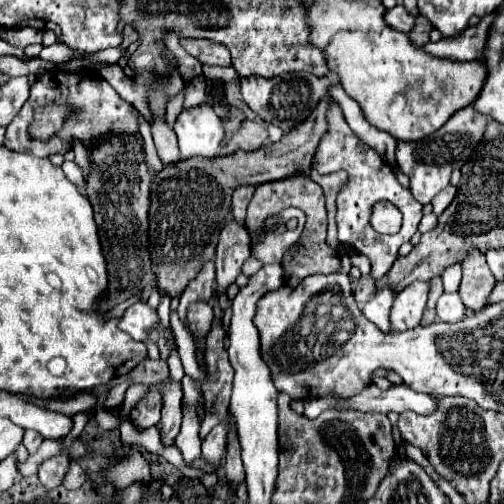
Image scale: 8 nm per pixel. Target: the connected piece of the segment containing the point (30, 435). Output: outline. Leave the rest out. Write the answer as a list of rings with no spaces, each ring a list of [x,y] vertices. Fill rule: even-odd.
[[[27,430],[27,432],[25,432],[23,446],[27,448],[27,452],[29,452],[31,456],[37,452],[37,448],[41,446],[41,442],[43,442],[43,438],[41,438],[37,432],[33,432],[33,430]]]

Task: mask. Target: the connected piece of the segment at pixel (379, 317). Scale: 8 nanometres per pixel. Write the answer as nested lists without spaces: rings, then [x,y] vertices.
[[[385,288],[385,290],[377,292],[375,298],[369,300],[363,306],[361,312],[381,332],[391,332],[391,326],[389,326],[389,310],[391,310],[391,304],[393,304],[393,290],[391,288]]]

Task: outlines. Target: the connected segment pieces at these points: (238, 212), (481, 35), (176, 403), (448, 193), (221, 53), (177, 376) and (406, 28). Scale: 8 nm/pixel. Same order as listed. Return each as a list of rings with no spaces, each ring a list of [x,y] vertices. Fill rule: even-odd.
[[[241,186],[233,192],[233,214],[235,214],[235,220],[241,224],[245,222],[245,212],[247,212],[249,200],[253,198],[253,192],[255,192],[253,186]]]
[[[489,14],[485,18],[481,18],[481,22],[473,28],[467,28],[465,32],[453,36],[453,38],[441,38],[439,42],[429,42],[427,46],[423,46],[425,52],[439,56],[439,58],[451,58],[451,60],[479,60],[485,44],[487,44],[487,36],[489,36],[489,28],[493,26],[493,18],[497,18],[497,14]]]
[[[169,380],[169,390],[165,390],[165,406],[161,412],[161,422],[159,422],[161,442],[165,446],[175,444],[175,436],[179,434],[179,428],[181,428],[181,420],[183,420],[181,396],[183,396],[181,386],[175,384],[173,380]]]
[[[449,184],[449,186],[445,186],[433,200],[431,200],[431,204],[433,204],[433,214],[441,214],[449,204],[451,204],[451,200],[455,198],[455,192],[457,192],[457,188],[453,186],[453,184]]]
[[[181,38],[179,44],[195,56],[201,64],[211,66],[231,66],[229,50],[223,44],[217,44],[213,40],[201,40],[201,38]]]
[[[173,349],[167,360],[167,365],[170,371],[170,376],[175,382],[182,382],[185,375],[181,360],[178,355],[178,349]]]
[[[395,6],[393,10],[387,10],[387,14],[385,14],[385,22],[389,24],[389,26],[393,26],[395,30],[399,30],[399,32],[405,32],[405,34],[409,34],[411,32],[411,28],[415,26],[415,18],[405,10],[405,6]]]

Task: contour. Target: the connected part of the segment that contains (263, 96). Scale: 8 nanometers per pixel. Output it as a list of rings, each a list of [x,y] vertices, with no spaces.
[[[285,72],[275,78],[241,78],[241,94],[247,106],[265,122],[279,126],[283,132],[293,130],[299,122],[309,118],[309,114],[317,108],[319,100],[325,96],[331,82],[325,78],[317,78],[309,72]]]

